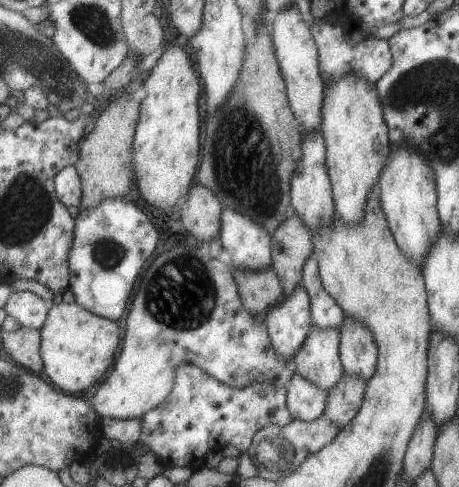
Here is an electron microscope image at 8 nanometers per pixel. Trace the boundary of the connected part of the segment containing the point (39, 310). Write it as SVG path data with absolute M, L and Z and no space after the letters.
M22 290L12 292L3 309L20 326L39 330L49 306L39 296Z

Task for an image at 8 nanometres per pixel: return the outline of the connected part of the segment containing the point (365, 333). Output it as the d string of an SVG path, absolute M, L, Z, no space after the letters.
M343 316L339 334L338 354L343 372L366 382L375 370L378 353L371 332L355 318Z

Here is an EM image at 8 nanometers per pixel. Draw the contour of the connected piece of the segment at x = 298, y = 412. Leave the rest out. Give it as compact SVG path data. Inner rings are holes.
M295 371L286 389L286 407L292 420L311 422L319 418L326 405L326 394Z

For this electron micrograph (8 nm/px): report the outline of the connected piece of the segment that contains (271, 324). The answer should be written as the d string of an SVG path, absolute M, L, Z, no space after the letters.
M299 284L291 295L273 304L263 316L265 328L275 350L283 360L293 358L295 350L311 330L308 295Z

